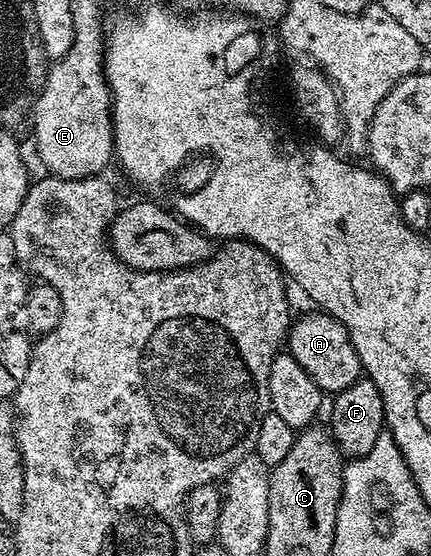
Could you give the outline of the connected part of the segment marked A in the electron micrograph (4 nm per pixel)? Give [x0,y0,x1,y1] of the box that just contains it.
[286,311,362,394]

